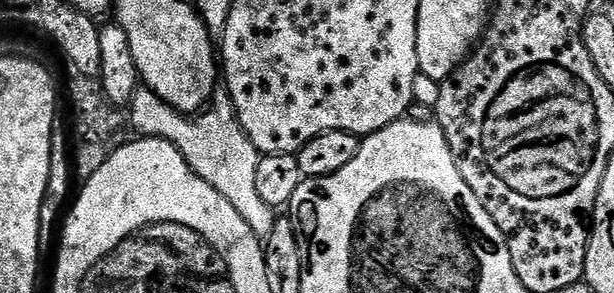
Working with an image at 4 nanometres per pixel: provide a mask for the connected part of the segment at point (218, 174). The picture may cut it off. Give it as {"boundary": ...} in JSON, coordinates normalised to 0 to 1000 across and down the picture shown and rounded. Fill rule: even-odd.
{"boundary":[[[236,304],[220,311],[217,365],[218,433],[225,454],[239,474],[265,474],[287,495],[313,580],[342,611],[352,659],[360,659],[383,706],[384,727],[404,754],[414,802],[432,809],[443,795],[448,710],[438,706],[417,648],[417,563],[423,522],[381,392],[373,321],[350,321],[345,362],[314,399],[303,386],[287,386],[265,338]]]}

